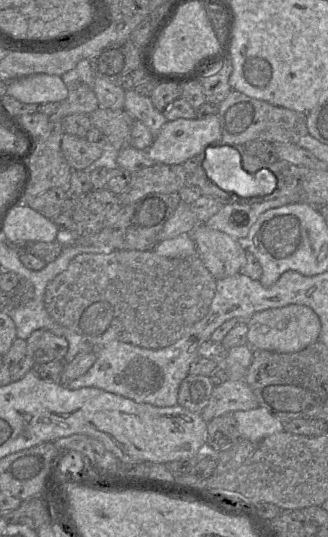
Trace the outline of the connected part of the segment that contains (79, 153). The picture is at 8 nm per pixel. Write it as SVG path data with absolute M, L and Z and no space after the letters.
M64 133L61 150L72 170L89 171L90 165L103 153L103 149L89 142L86 137Z

